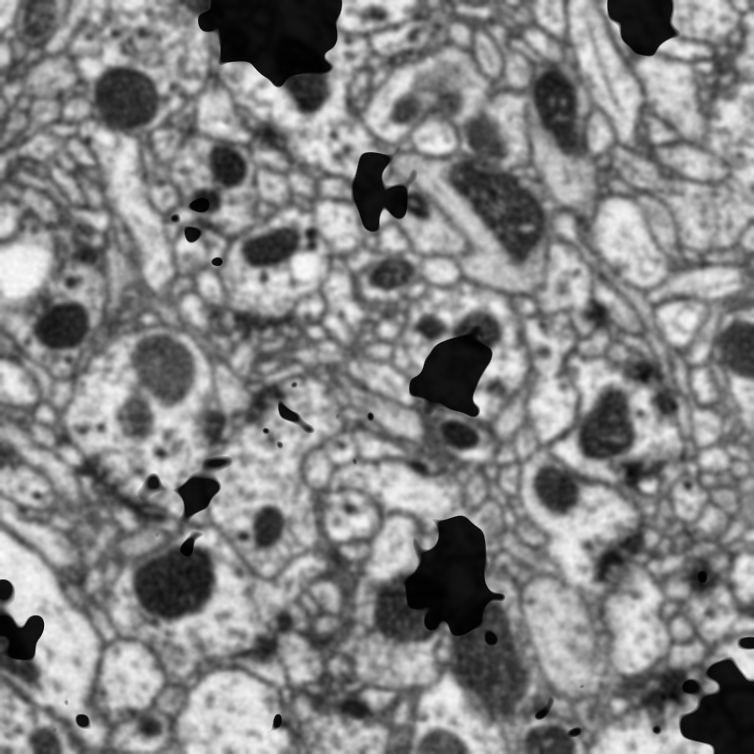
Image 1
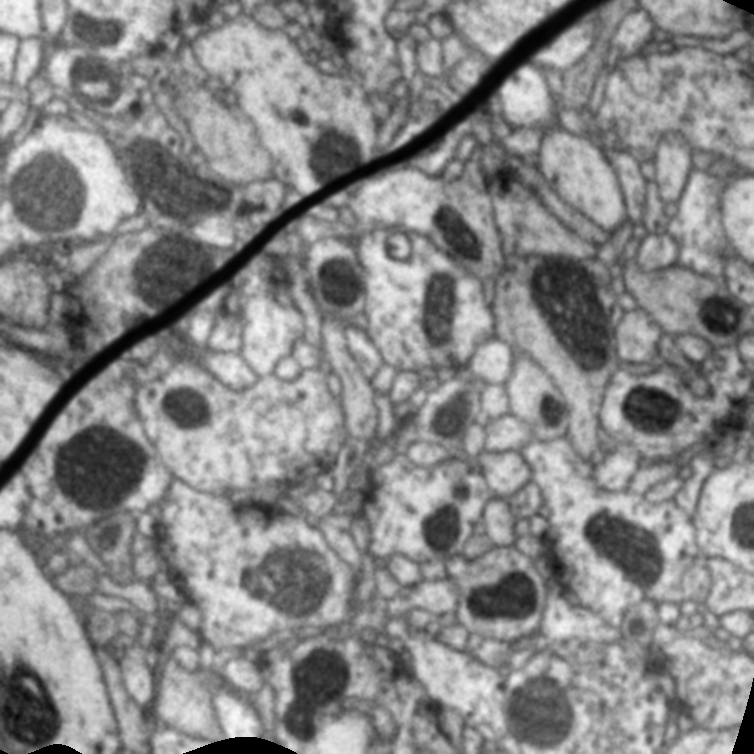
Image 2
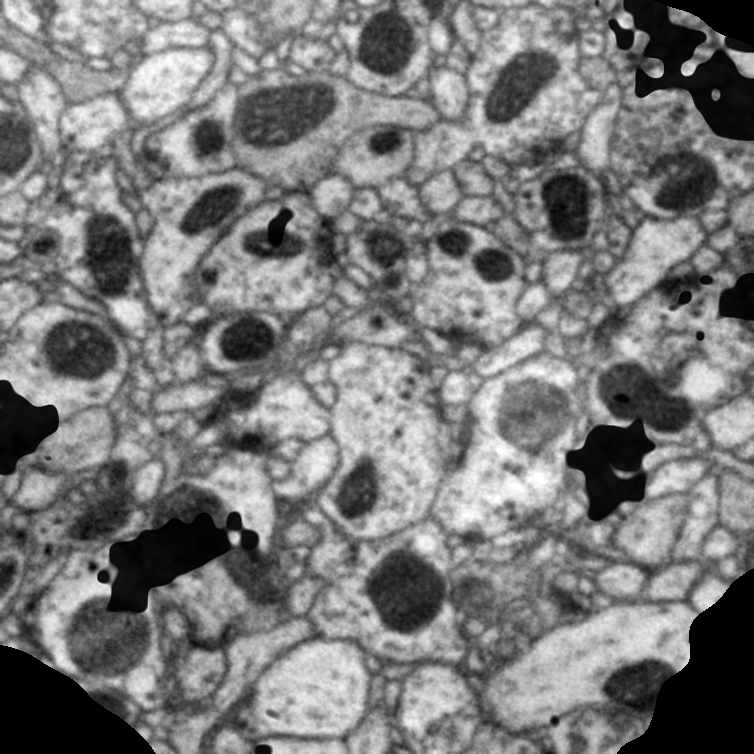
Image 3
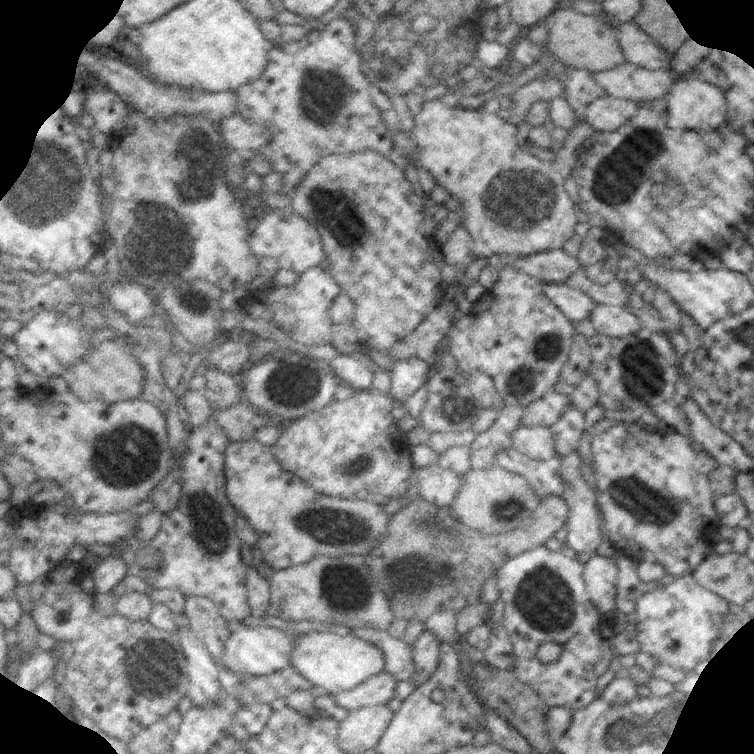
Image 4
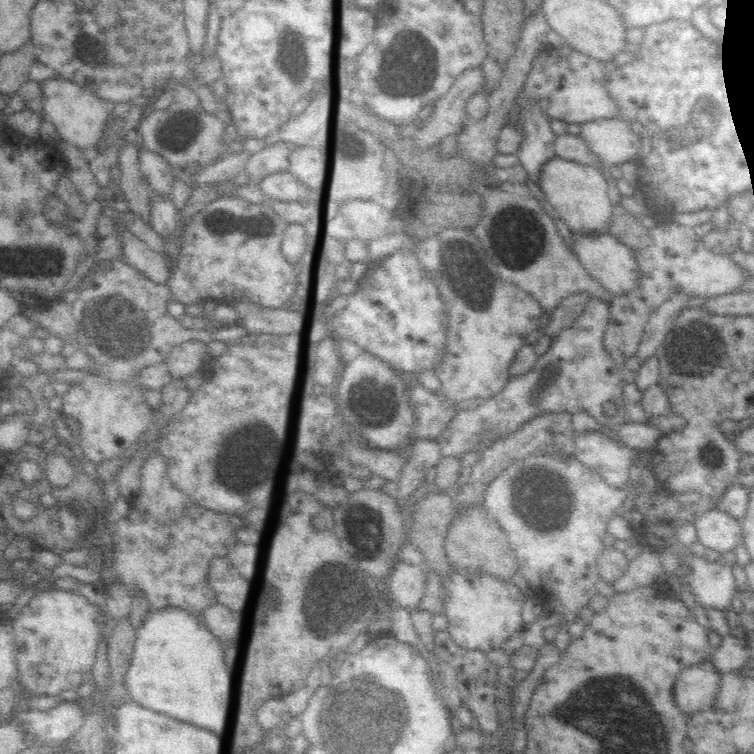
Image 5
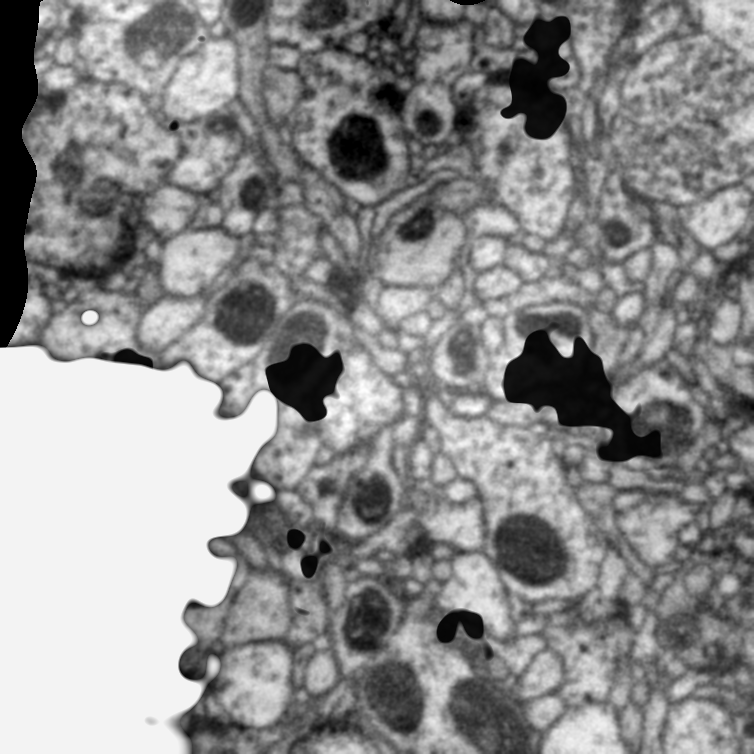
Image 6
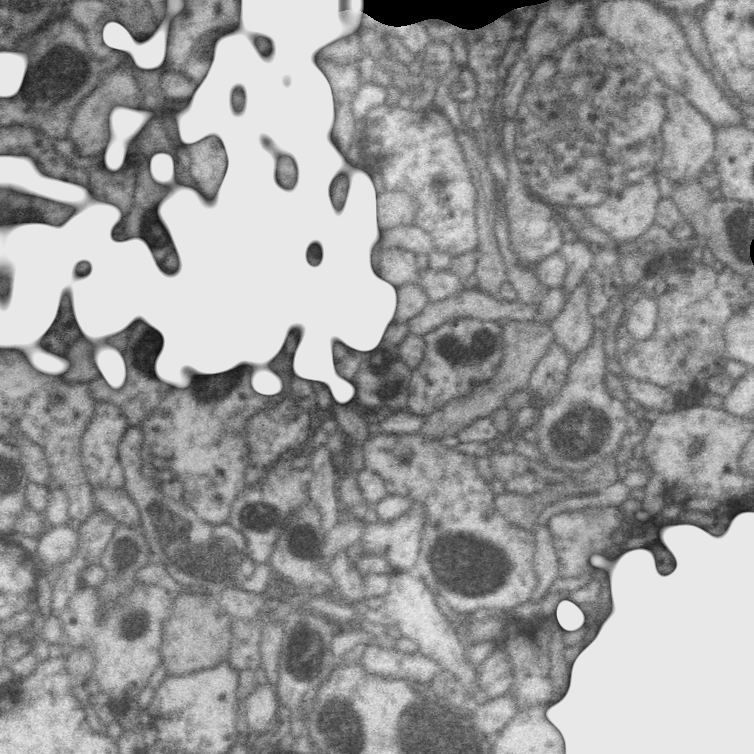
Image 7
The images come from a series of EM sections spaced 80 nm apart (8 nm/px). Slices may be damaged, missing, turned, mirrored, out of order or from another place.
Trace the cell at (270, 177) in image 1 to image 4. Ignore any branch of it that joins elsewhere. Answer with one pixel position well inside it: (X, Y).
(551, 408)

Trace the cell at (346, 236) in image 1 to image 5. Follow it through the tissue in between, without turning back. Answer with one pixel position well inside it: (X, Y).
(305, 165)

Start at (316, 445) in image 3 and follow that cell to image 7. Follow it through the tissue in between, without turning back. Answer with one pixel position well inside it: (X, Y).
(409, 606)

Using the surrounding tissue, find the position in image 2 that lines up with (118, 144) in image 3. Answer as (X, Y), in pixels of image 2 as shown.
(515, 136)

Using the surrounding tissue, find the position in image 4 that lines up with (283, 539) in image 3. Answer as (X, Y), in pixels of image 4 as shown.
(239, 195)

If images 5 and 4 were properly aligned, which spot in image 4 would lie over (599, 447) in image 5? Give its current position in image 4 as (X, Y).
(126, 530)

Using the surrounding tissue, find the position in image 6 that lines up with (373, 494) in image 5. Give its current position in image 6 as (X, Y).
(362, 580)

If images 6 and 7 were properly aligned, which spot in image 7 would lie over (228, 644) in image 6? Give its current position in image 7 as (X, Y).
(168, 679)

